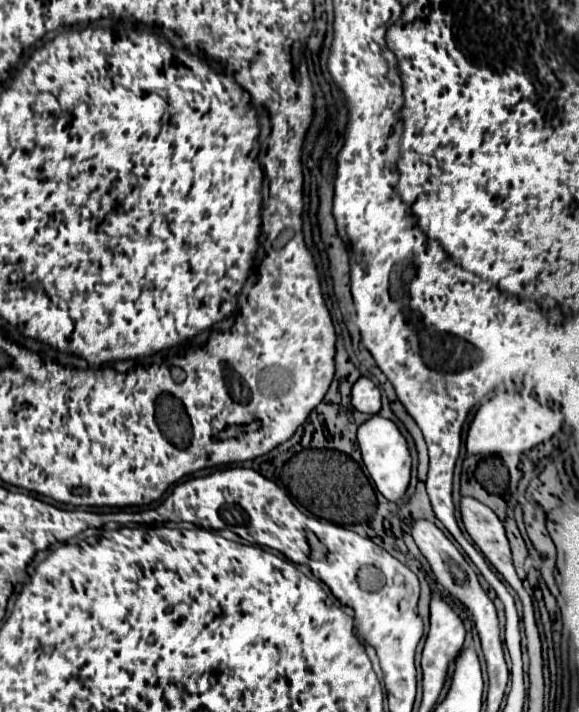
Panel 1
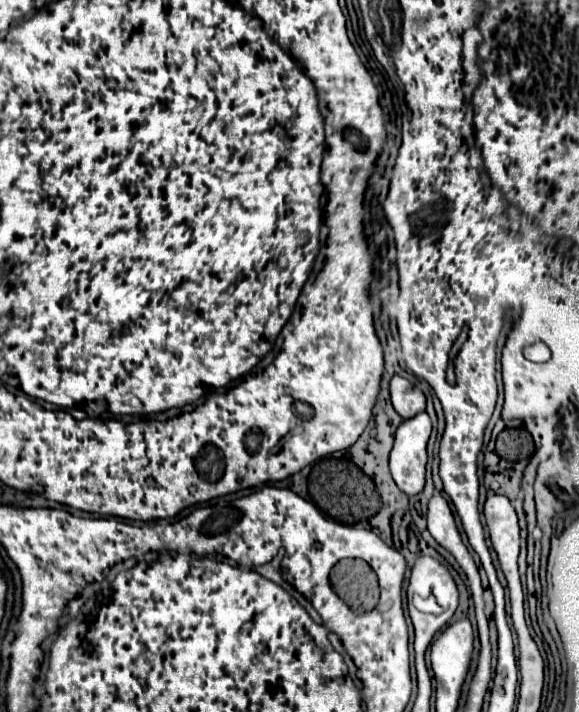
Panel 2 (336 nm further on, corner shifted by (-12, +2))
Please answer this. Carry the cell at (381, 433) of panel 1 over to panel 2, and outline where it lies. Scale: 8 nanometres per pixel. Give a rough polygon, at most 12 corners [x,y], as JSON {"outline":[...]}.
{"outline":[[430,416],[404,420],[396,430],[390,472],[414,496],[426,482]]}

